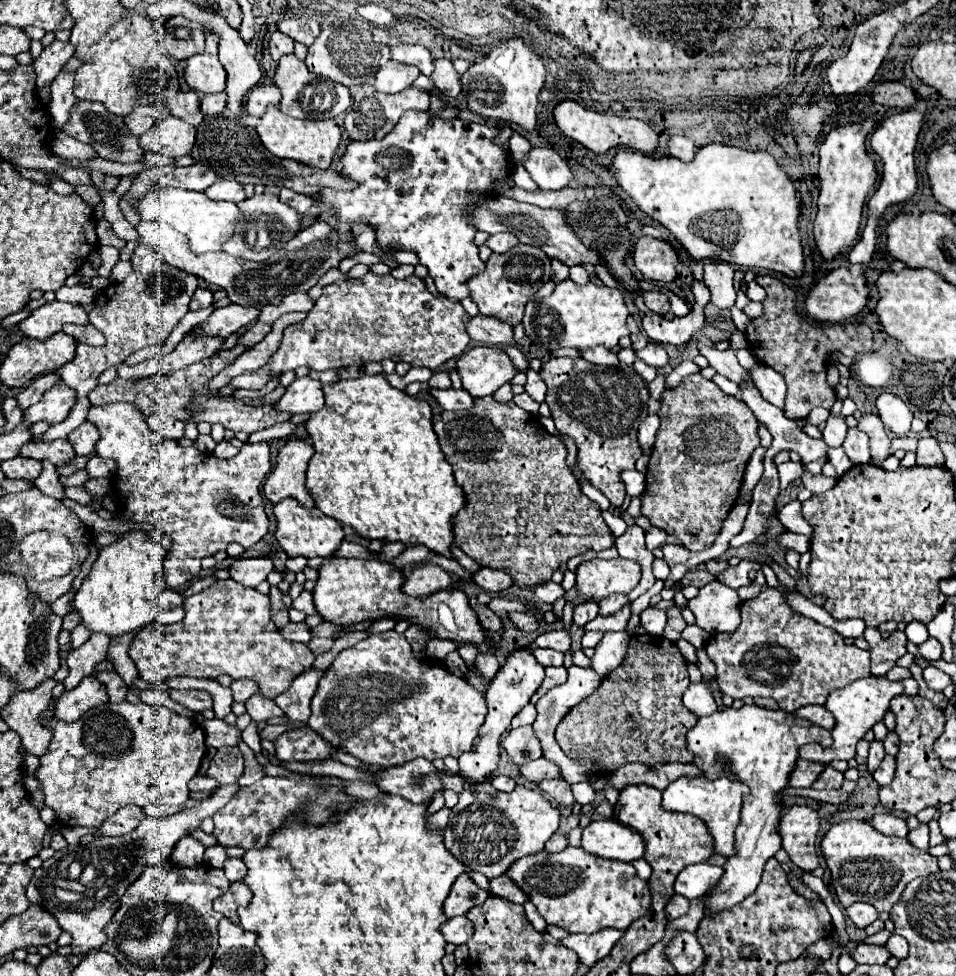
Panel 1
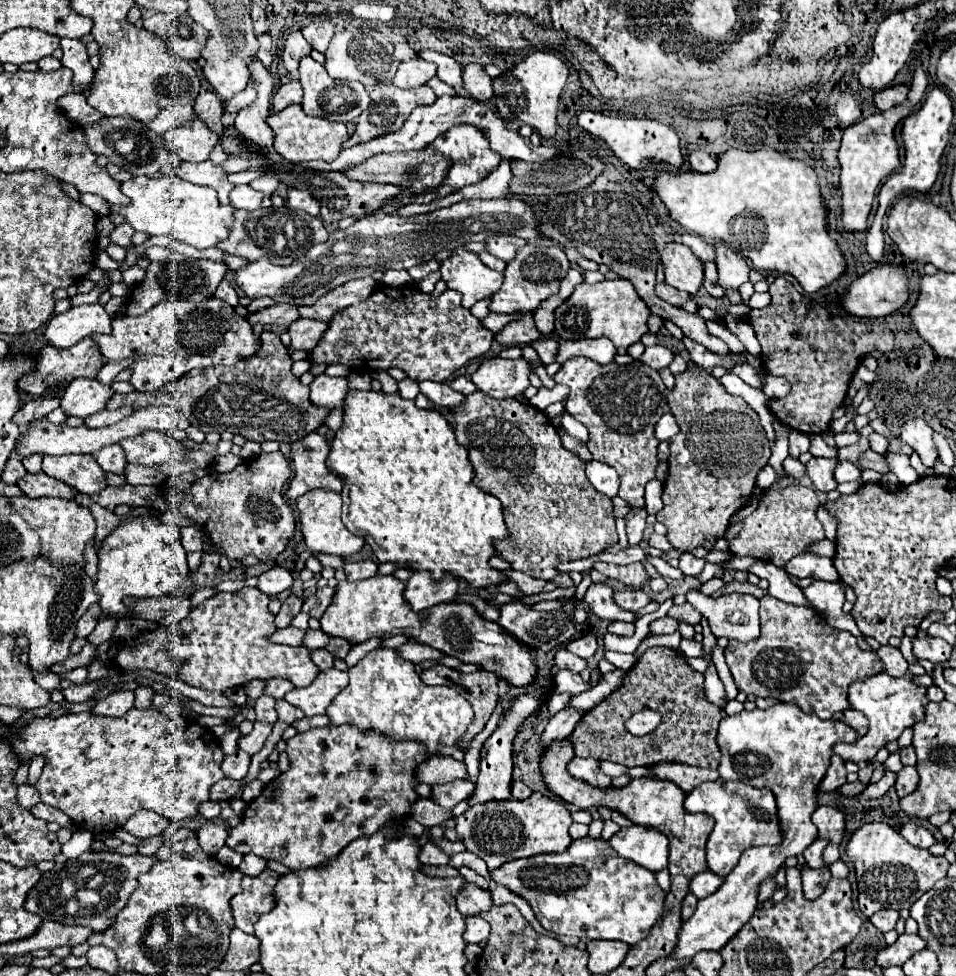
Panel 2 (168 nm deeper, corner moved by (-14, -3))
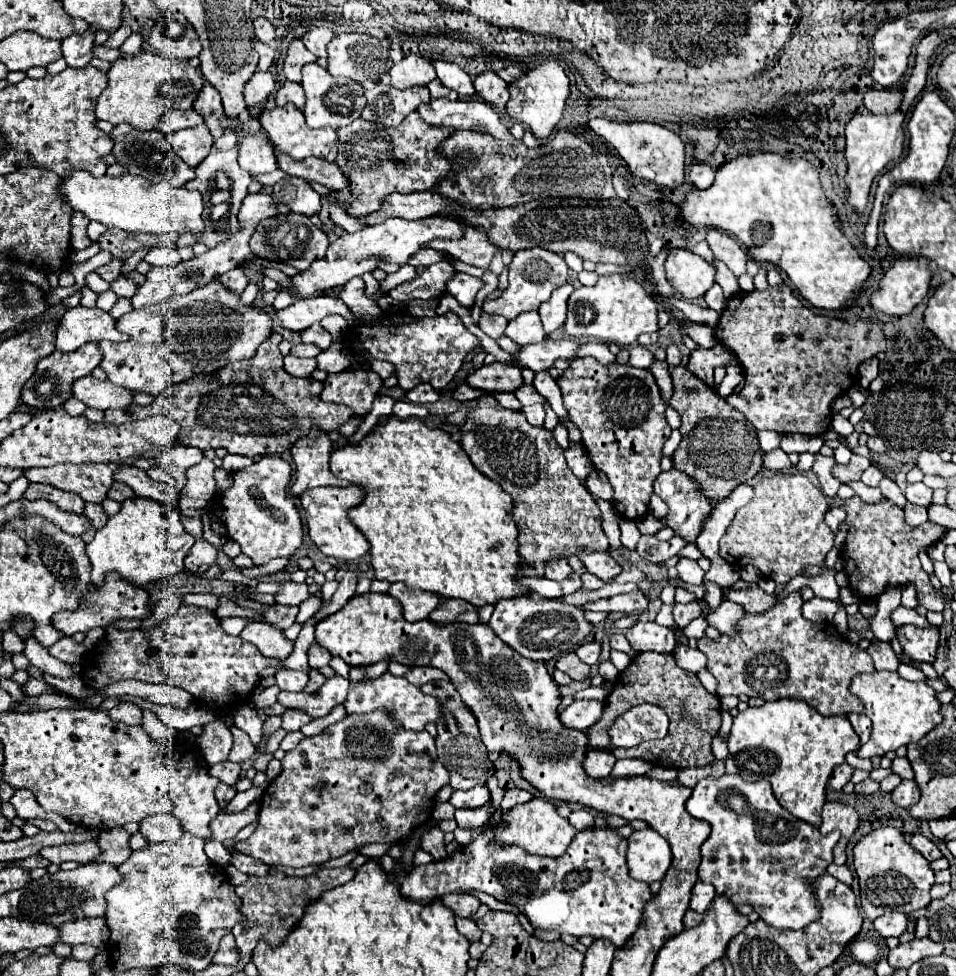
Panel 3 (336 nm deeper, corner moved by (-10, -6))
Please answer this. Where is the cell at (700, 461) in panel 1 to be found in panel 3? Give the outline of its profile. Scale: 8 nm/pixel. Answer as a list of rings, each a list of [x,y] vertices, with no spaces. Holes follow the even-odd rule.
[[[670,365],[670,377],[674,381],[674,395],[670,405],[682,417],[682,443],[674,453],[674,467],[702,485],[704,495],[718,503],[734,491],[734,487],[746,483],[762,469],[762,449],[758,445],[756,429],[732,409],[714,389],[702,383],[684,365]]]

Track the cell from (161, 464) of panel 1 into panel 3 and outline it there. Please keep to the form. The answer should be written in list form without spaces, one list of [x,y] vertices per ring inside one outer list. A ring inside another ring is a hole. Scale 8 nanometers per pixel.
[[[266,455],[260,461],[254,461],[250,467],[244,467],[244,469],[232,473],[232,477],[234,477],[234,485],[228,491],[224,491],[222,497],[216,499],[218,509],[224,513],[222,523],[226,525],[228,537],[238,541],[242,547],[242,553],[248,555],[254,561],[254,565],[258,565],[258,567],[266,565],[268,561],[272,561],[276,557],[294,555],[294,551],[302,545],[302,517],[288,491],[288,485],[292,479],[292,467],[282,457]]]

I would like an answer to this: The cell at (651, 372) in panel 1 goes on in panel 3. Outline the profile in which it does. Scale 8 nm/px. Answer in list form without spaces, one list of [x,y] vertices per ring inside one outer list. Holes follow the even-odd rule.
[[[654,361],[654,365],[650,365],[650,373],[654,375],[654,379],[660,387],[662,399],[668,403],[668,399],[672,397],[672,379],[668,375],[668,363],[666,361]]]

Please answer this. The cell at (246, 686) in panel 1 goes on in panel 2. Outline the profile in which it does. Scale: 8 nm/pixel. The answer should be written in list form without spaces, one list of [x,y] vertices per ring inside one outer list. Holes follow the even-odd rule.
[[[270,678],[270,680],[266,680],[264,694],[272,696],[272,698],[284,698],[284,694],[290,692],[292,688],[294,688],[292,682],[286,678]]]

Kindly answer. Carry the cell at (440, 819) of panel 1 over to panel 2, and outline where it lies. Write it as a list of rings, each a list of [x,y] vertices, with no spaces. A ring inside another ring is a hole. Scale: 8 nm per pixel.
[[[436,842],[424,844],[418,858],[422,864],[432,864],[432,866],[448,866],[450,864],[450,856],[444,854]]]

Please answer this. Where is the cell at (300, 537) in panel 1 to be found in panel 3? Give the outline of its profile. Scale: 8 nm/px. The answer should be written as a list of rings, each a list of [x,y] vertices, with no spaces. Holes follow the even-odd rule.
[[[358,485],[350,487],[316,487],[300,497],[302,509],[308,513],[308,535],[314,545],[328,557],[336,557],[342,561],[354,561],[364,557],[370,551],[368,539],[360,533],[360,529],[350,521],[348,511],[360,505],[364,499],[364,489]]]

